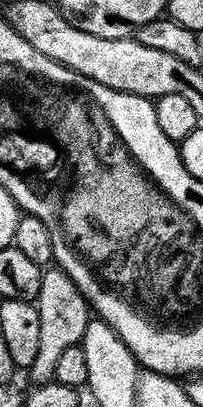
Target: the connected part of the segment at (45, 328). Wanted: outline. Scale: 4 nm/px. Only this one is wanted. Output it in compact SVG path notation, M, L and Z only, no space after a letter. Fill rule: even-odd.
M61 269L47 270L42 276L42 287L36 298L36 306L40 313L40 349L32 368L34 383L41 385L54 379L56 361L68 349L79 346L86 337L86 330L92 321L92 308L82 296L81 289L76 286L70 276Z

